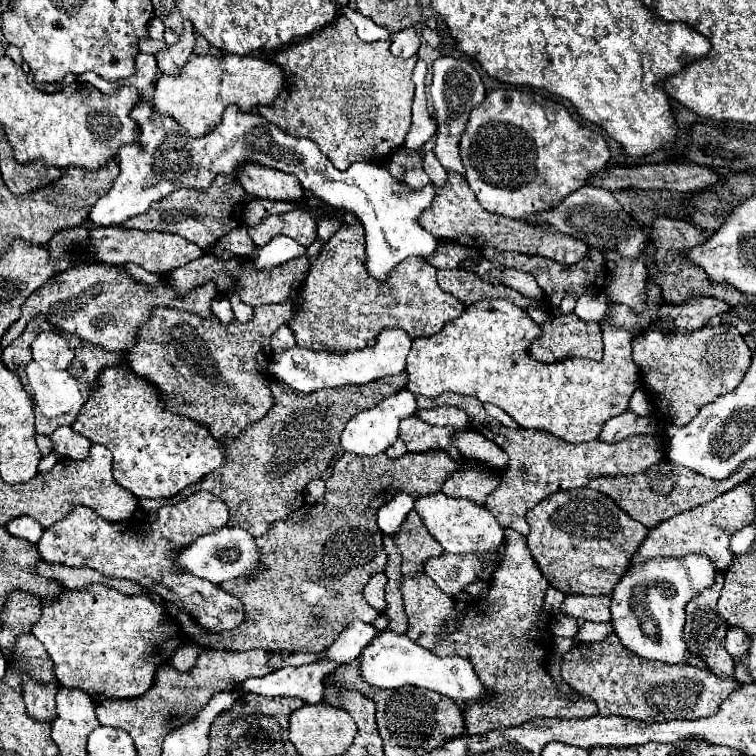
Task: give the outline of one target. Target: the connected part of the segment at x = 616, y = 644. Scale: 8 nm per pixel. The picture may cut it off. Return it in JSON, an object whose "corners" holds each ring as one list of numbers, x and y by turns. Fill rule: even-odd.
{"corners":[[613,633,597,643,575,645,561,657,559,673,577,693,591,697,603,717,617,715,635,721,709,717,719,711,721,703,737,691,737,687,741,687,735,679,713,675,709,669,641,659,627,651]]}

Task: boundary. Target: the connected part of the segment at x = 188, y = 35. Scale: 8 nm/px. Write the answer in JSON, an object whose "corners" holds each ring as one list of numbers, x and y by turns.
{"corners":[[185,21,183,31,179,35,179,41,157,51,157,55,155,55,161,73,177,75,177,71,181,71,181,67,185,65,185,61,193,53,193,45,195,45,195,29,189,21]]}

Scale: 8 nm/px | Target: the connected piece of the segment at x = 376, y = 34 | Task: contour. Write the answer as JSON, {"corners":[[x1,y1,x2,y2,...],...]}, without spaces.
{"corners":[[345,5,345,7,339,7,339,9,341,9,341,13,355,25,357,37,359,37,361,41,373,43,373,41,389,39,389,37,391,37,391,33,389,33,385,27,373,23,373,19,369,19,369,17,365,17,365,15,361,15,361,13,357,13,355,9,351,9,351,7,347,7,347,5]]}

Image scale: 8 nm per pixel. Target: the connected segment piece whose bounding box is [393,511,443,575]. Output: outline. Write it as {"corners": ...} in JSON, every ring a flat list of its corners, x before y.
{"corners":[[411,511,407,515,403,525,399,527,399,533,393,537,393,541,399,547,403,557,403,563,401,563,403,575,421,573,425,559,439,557,443,553,443,547,439,545,439,541,435,541,429,535,417,511]]}

